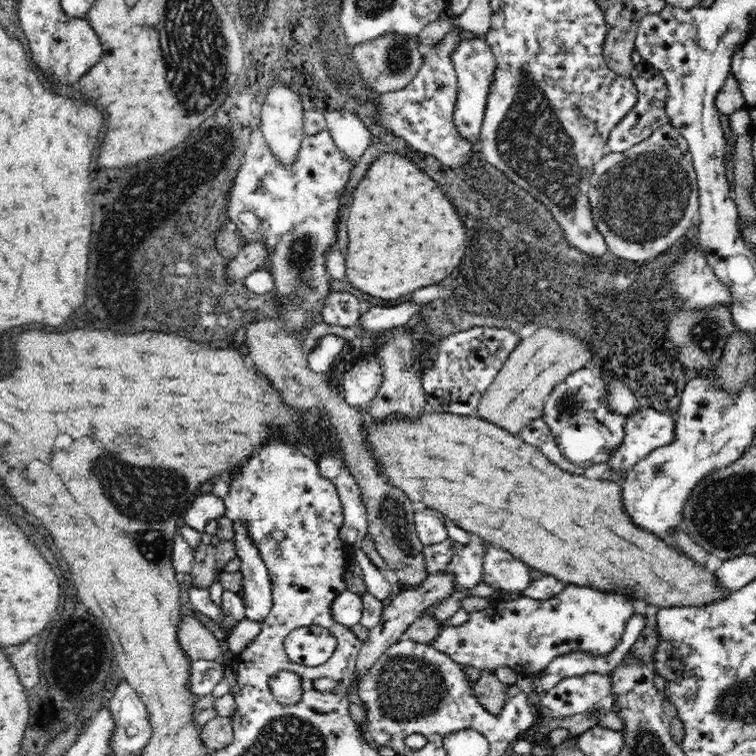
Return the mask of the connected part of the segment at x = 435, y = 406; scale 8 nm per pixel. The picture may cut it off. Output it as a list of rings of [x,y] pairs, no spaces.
[[[488,326],[456,332],[441,340],[433,367],[421,374],[428,410],[477,416],[480,400],[520,340],[519,335],[508,328]]]

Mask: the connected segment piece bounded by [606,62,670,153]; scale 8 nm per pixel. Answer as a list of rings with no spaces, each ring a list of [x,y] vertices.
[[[648,62],[639,63],[631,70],[630,79],[634,82],[635,89],[638,90],[638,100],[631,107],[630,112],[610,131],[606,146],[609,152],[621,153],[632,148],[670,121],[665,111],[669,91],[664,77],[660,75],[660,71]]]

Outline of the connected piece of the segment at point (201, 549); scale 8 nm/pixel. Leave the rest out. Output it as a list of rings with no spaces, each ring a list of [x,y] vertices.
[[[206,538],[200,541],[200,544],[195,548],[194,564],[190,570],[191,586],[208,589],[217,580],[214,542],[215,540]]]

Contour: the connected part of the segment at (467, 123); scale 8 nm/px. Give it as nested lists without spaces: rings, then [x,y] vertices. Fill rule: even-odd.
[[[484,38],[462,41],[460,45],[456,46],[456,50],[452,52],[450,57],[452,57],[456,69],[458,84],[457,99],[453,110],[453,123],[461,131],[462,137],[469,139],[471,143],[478,146],[487,94],[490,91],[491,74],[495,69],[495,58]]]

